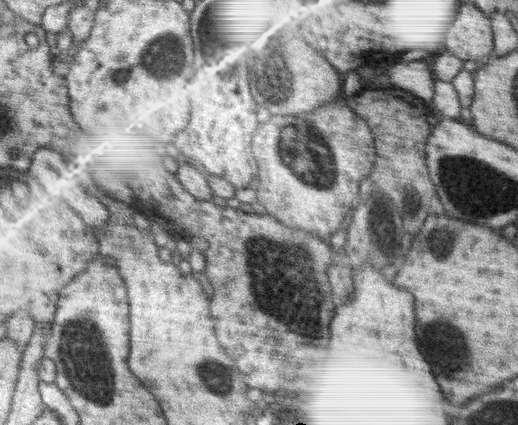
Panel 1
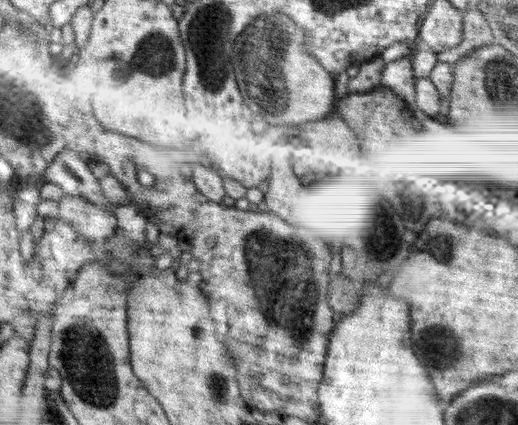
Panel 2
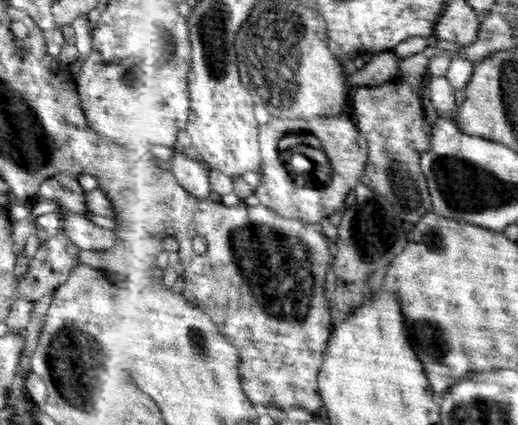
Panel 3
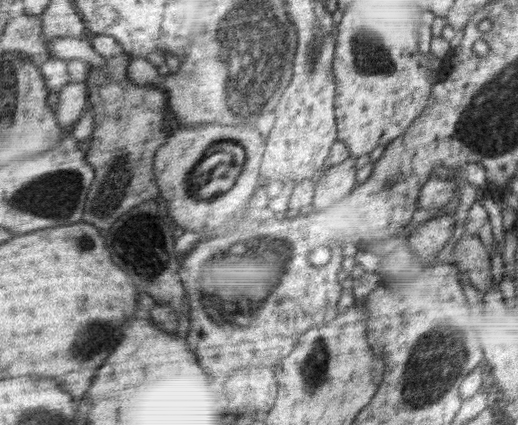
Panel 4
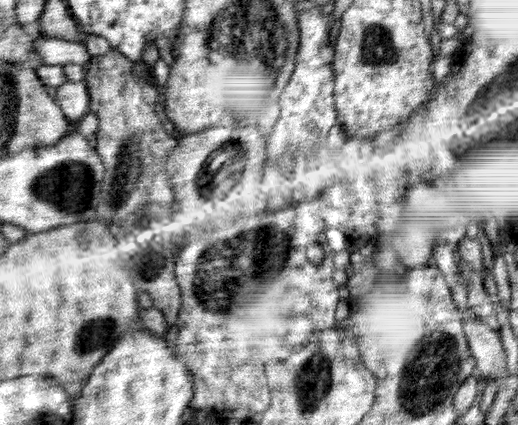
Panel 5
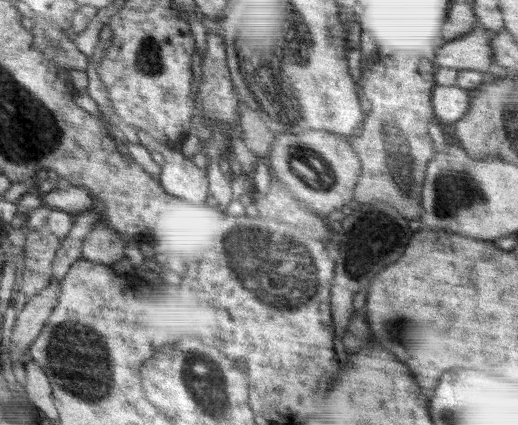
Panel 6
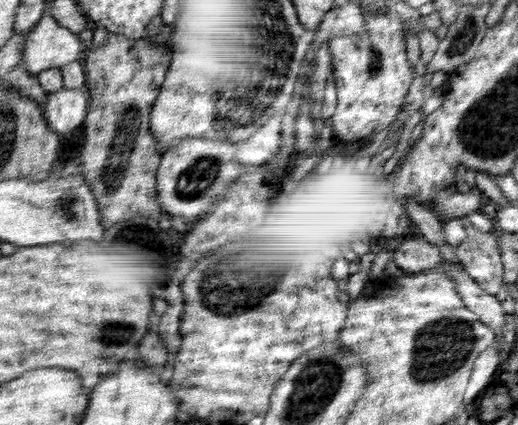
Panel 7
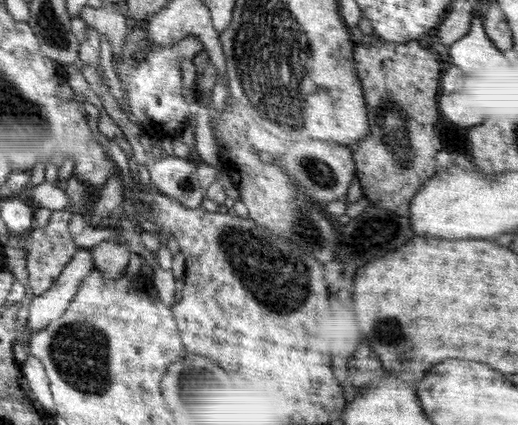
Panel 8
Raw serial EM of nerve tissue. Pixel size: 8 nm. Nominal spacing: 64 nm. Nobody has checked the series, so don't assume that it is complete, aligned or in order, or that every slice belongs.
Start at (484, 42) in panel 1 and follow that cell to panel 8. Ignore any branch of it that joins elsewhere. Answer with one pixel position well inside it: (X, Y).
(457, 23)

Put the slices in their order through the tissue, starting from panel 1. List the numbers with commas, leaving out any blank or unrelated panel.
1, 2, 3, 4, 5, 6, 7, 8

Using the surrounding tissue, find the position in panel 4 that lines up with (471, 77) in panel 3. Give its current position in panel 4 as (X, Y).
(47, 81)

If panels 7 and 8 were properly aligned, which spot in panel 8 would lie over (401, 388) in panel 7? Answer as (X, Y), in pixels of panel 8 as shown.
(120, 399)

